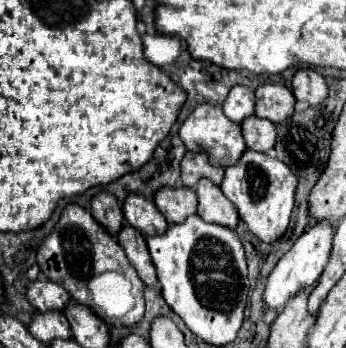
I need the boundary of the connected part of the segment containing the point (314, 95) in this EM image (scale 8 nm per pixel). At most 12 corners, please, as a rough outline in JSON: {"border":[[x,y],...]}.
{"border":[[312,68],[292,76],[296,100],[316,106],[328,86]]}

